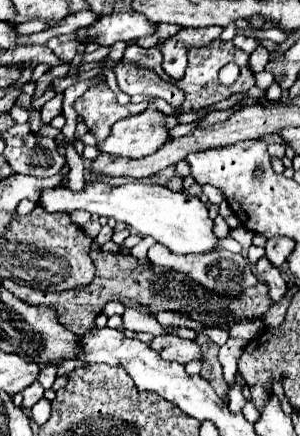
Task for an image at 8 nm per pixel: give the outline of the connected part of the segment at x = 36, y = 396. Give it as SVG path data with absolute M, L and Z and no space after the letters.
M36 381L36 383L32 383L30 387L26 387L26 389L22 391L22 395L24 395L24 403L22 403L22 407L24 407L24 409L32 409L34 403L38 403L38 401L42 399L44 389L42 389L42 385Z

